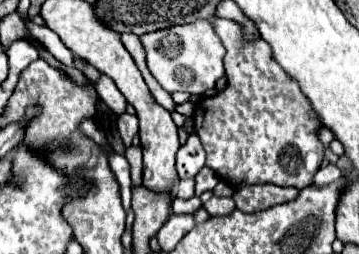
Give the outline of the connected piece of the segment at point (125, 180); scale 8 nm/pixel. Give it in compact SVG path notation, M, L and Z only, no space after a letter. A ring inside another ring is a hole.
M110 154L110 168L112 172L116 174L116 180L120 184L120 190L122 190L122 202L124 202L124 208L128 210L130 208L130 198L132 198L132 184L130 184L130 164L128 160L120 154Z

